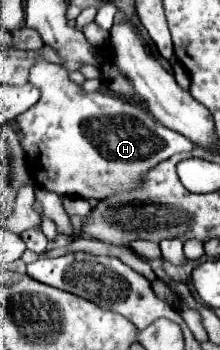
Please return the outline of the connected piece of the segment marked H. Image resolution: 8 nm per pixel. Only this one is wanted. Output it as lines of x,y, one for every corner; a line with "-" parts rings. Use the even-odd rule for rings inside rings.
40,59
30,73
30,83
40,89
40,99
28,111
16,117
16,127
20,133
20,145
26,153
26,167
30,177
38,187
54,191
58,195
74,195
82,199
104,199
112,193
128,191
142,185
142,177
156,163
170,159
176,153
190,153
194,149
192,141
184,135
160,125
142,103
128,101
116,95
86,93
80,85
68,79
66,69
60,65

